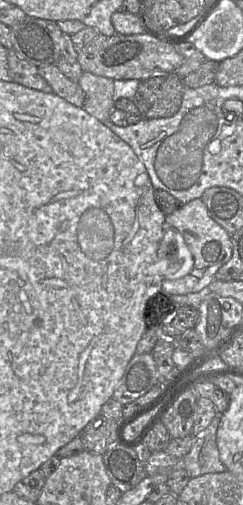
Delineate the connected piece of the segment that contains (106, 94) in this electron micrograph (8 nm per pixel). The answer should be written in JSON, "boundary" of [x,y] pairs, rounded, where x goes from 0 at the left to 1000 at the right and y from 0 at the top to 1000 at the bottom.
{"boundary":[[[346,143],[317,160],[350,186],[342,216],[412,242],[449,238],[449,228],[469,216],[469,158]]]}

